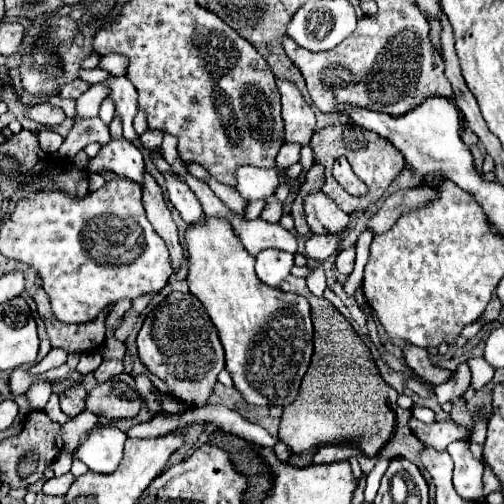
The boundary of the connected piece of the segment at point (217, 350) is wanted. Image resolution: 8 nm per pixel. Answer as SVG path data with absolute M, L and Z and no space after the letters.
M172 292L146 316L138 332L138 356L154 376L168 384L170 396L190 408L208 404L208 398L218 382L216 376L224 368L224 348L220 344L216 326L208 318L202 302L190 292Z

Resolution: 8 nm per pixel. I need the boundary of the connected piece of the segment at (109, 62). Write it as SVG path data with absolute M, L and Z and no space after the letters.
M108 54L100 60L100 68L108 70L110 74L116 74L116 76L122 76L126 72L126 66L128 66L128 60L120 54Z

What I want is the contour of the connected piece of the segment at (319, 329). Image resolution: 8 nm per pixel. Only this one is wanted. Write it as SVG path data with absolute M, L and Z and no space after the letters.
M288 276L288 280L282 282L280 288L308 298L312 306L312 322L314 322L314 356L306 376L302 378L296 400L284 408L284 414L280 418L278 438L296 454L318 446L348 444L334 448L318 448L318 452L314 454L314 464L332 464L356 456L366 476L376 466L378 458L392 460L396 456L404 456L406 460L416 464L421 471L424 470L418 460L418 452L422 450L422 444L408 430L411 411L397 405L398 393L380 378L368 346L360 340L356 330L350 326L350 322L326 298L316 298L308 290L304 278Z

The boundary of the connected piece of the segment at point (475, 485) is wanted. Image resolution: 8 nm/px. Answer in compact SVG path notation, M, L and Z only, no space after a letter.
M458 440L452 442L448 448L448 454L454 460L454 488L456 492L470 500L470 502L482 502L482 462L472 458L472 452L468 448L468 442Z

